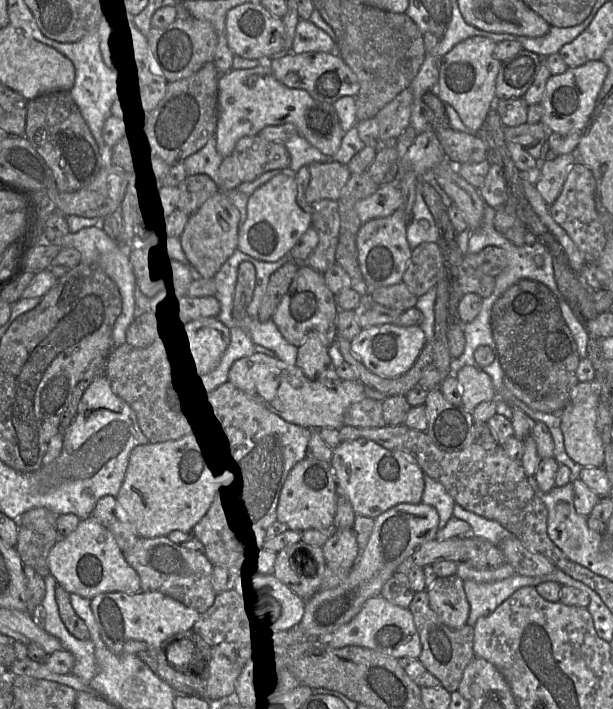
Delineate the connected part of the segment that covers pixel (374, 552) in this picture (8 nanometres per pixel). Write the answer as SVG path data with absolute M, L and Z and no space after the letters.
M400 503L374 519L374 527L367 545L346 579L330 589L319 589L305 601L304 615L298 624L308 636L329 637L341 626L350 622L371 597L380 594L383 585L397 572L405 561L423 543L436 540L439 514L433 506Z

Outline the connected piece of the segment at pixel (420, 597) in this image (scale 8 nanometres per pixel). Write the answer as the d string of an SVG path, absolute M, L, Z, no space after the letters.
M426 589L415 592L408 609L413 615L422 646L419 661L426 671L440 680L442 687L448 692L457 691L465 668L475 657L473 627L466 624L462 628L454 629L442 623L430 607Z

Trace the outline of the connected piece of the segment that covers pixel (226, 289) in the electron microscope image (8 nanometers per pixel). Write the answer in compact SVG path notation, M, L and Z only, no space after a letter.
M236 248L235 252L214 276L216 285L215 296L221 304L218 318L229 329L242 327L242 323L233 315L232 299L234 297L239 266L242 262L249 261L247 257L249 255Z

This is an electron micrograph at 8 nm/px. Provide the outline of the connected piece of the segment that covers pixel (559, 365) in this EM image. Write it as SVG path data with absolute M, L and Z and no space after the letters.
M521 279L505 290L491 310L491 332L505 376L533 397L568 394L578 384L578 348L555 295L542 283Z

